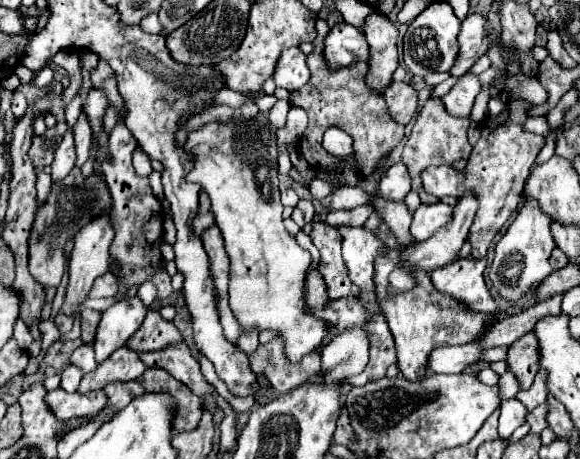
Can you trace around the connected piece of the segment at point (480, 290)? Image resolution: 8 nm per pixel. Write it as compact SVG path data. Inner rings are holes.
M467 257L435 269L431 281L439 293L463 303L469 311L493 315L497 305L483 281L483 271L485 259L477 261Z

